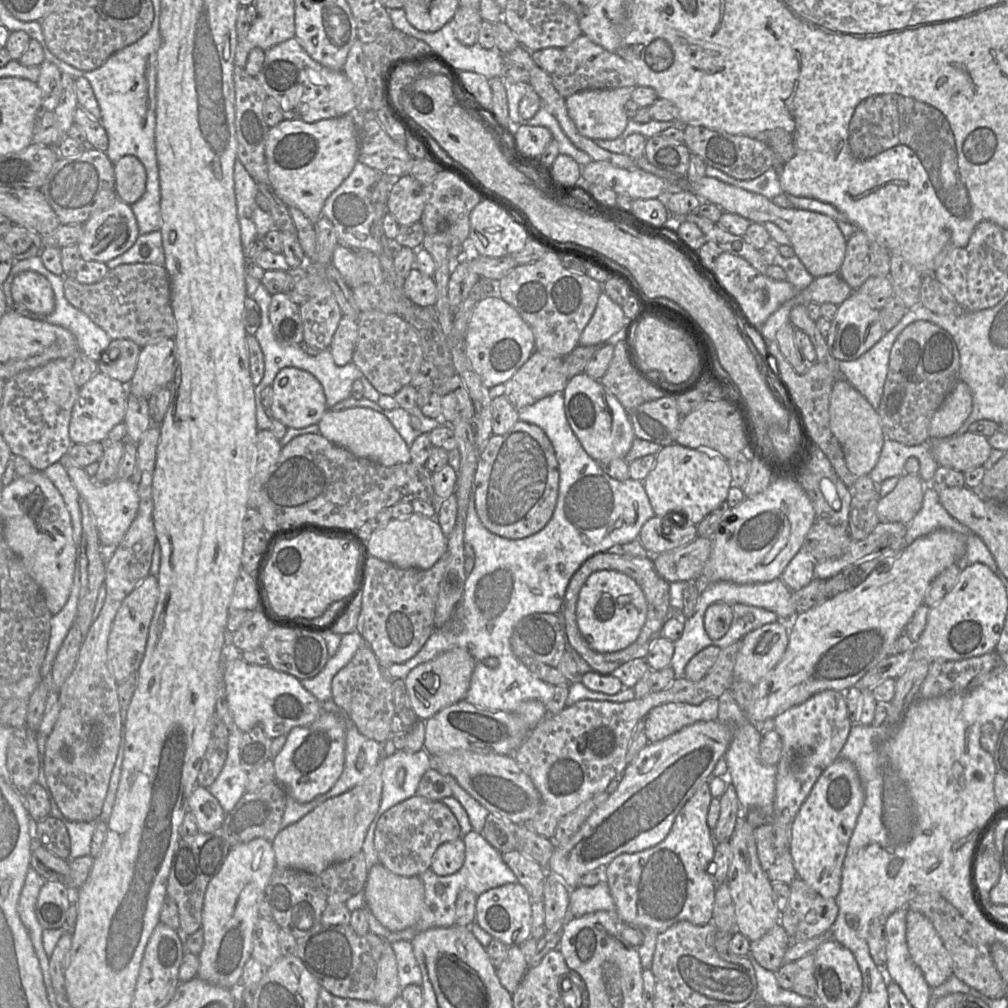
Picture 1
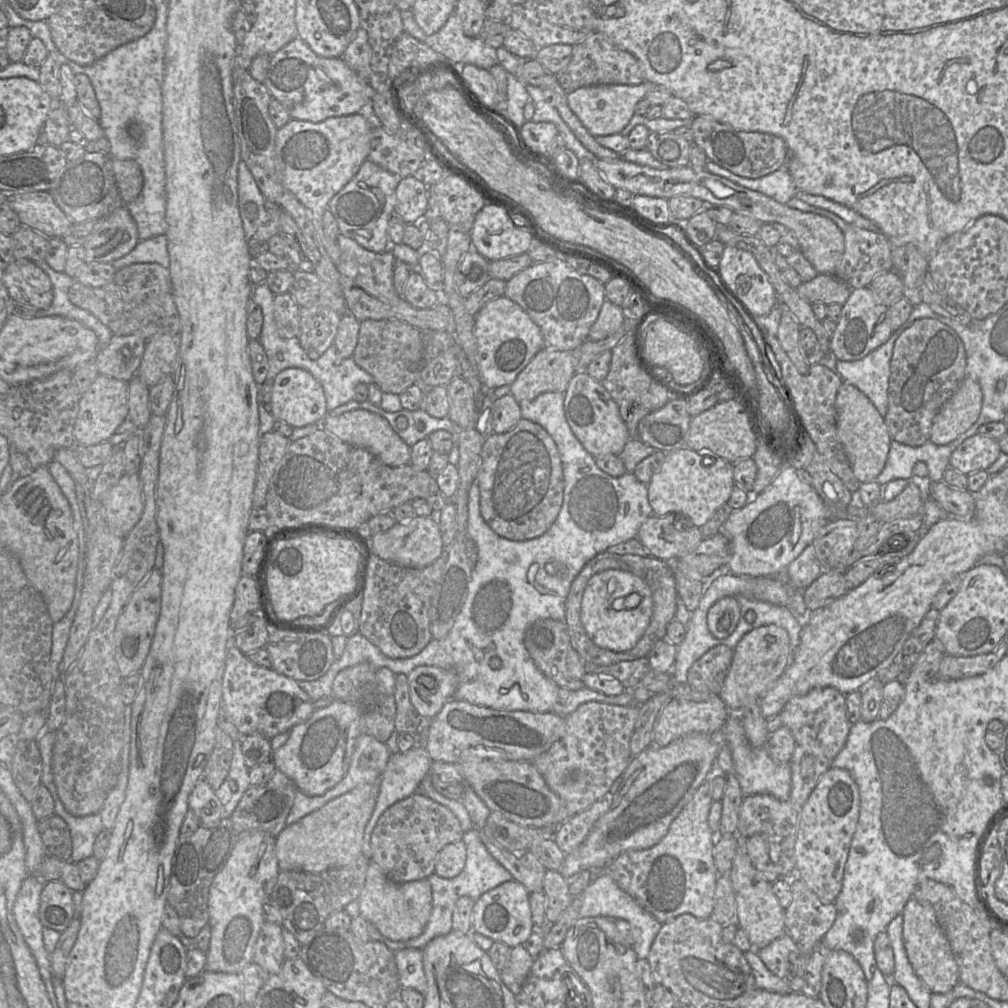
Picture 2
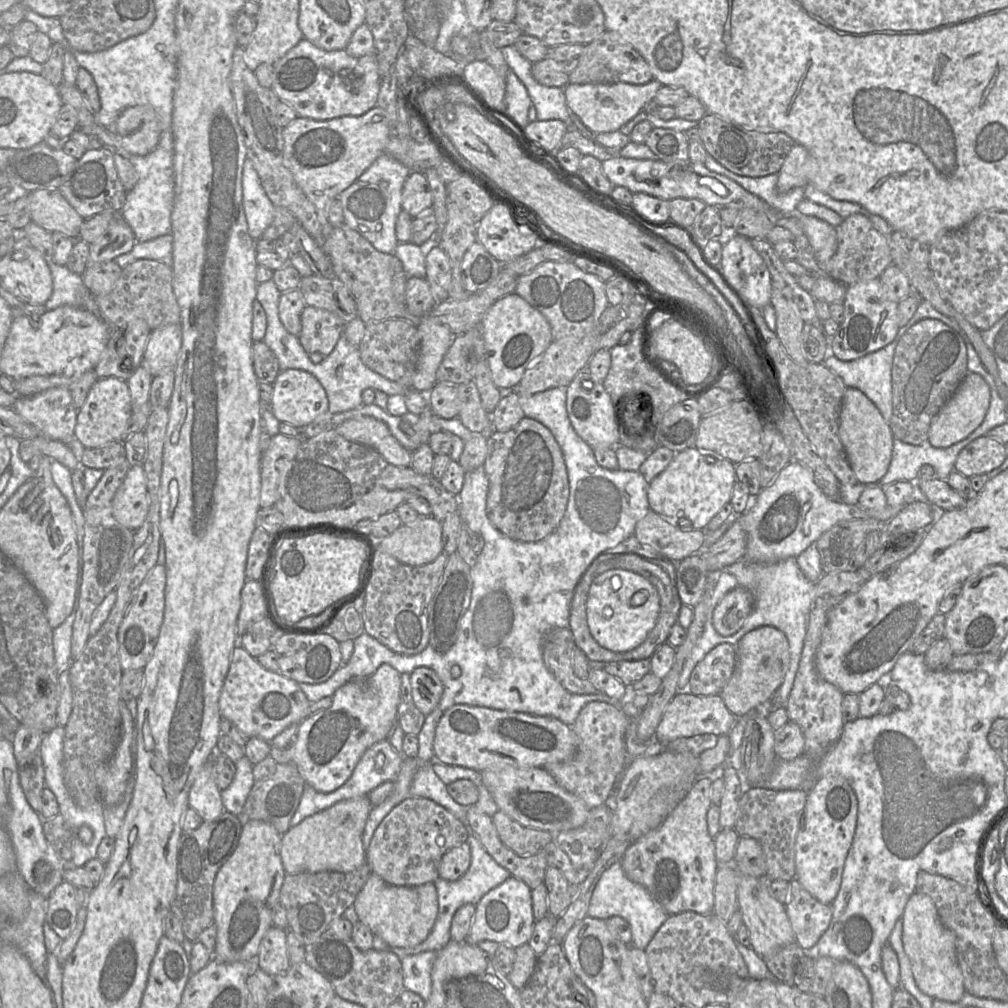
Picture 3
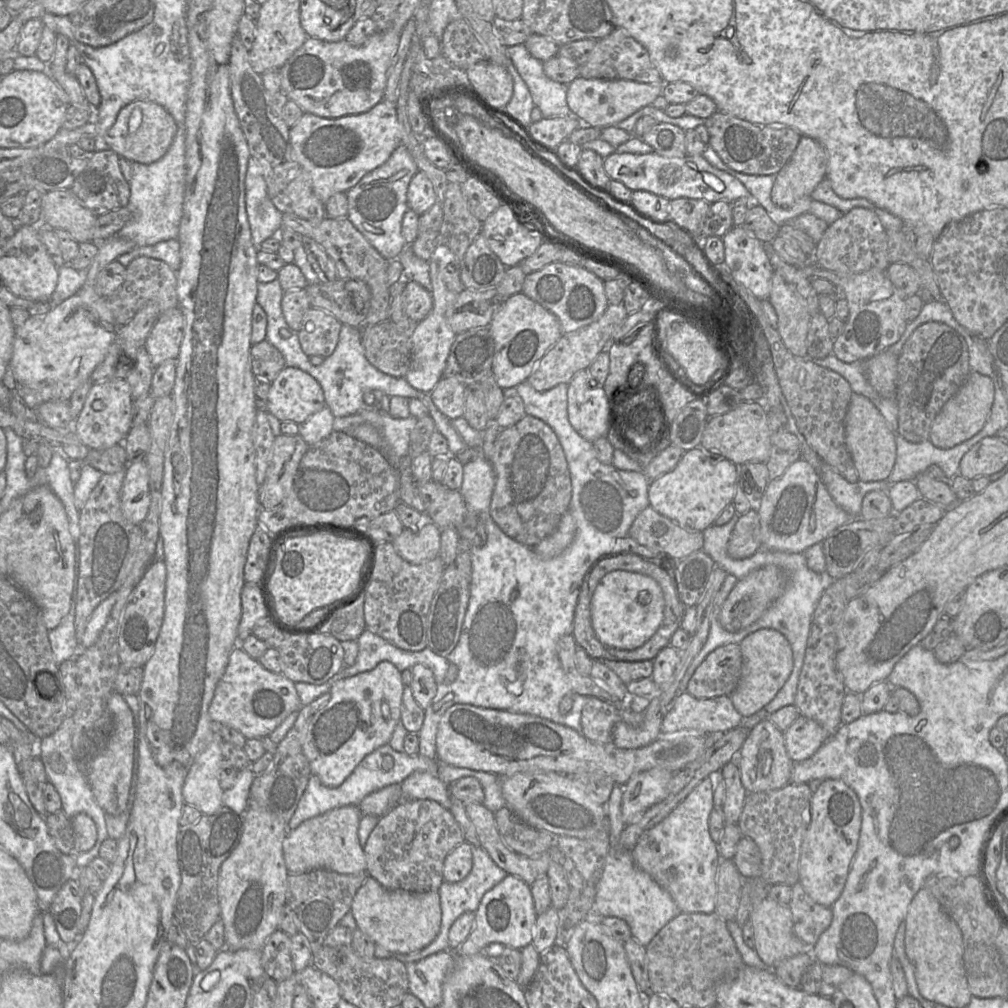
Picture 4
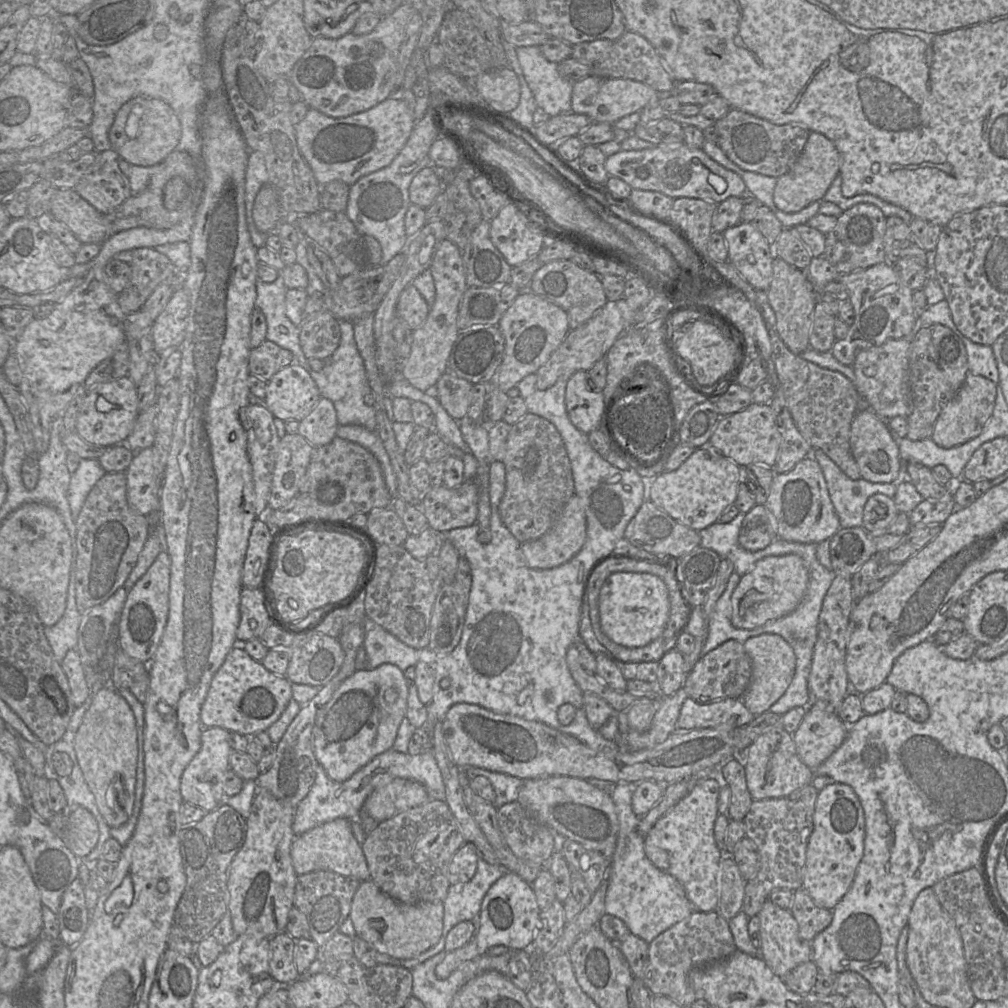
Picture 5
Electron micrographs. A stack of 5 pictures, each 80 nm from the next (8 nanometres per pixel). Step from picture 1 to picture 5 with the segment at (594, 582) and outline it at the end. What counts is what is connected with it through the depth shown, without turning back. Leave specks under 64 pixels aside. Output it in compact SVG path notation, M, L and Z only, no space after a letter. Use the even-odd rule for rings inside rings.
M616 572L601 587L598 607L601 631L609 640L624 647L643 647L657 639L666 627L670 611L668 589L653 574Z

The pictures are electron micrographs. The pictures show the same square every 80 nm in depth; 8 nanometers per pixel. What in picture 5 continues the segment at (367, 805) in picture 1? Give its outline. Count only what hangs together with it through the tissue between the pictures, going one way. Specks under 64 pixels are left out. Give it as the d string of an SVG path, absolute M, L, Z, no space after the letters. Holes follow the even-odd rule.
M336 818L295 836L291 844L291 858L297 875L324 870L355 878L360 882L371 879L363 850L346 818Z

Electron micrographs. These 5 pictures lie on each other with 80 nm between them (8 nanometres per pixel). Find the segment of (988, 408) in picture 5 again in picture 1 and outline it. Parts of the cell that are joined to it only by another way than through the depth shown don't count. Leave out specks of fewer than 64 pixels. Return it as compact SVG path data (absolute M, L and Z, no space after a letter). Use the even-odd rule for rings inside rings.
M959 381L945 398L930 422L929 437L953 436L972 411L972 393L969 386Z

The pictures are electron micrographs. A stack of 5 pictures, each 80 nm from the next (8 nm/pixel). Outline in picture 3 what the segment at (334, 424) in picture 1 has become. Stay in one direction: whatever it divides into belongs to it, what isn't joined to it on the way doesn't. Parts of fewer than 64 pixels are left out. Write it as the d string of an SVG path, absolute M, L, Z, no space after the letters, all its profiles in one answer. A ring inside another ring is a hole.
M373 417L349 419L334 428L347 440L377 450L392 465L411 466L412 452L397 441L385 423Z

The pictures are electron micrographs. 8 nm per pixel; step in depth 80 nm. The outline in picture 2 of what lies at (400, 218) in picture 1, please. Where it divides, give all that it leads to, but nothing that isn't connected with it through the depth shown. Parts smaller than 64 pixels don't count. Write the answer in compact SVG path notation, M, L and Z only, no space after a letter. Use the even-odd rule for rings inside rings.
M414 175L403 177L396 187L395 194L394 213L398 214L405 224L413 223L426 217L428 209L428 186L421 180Z

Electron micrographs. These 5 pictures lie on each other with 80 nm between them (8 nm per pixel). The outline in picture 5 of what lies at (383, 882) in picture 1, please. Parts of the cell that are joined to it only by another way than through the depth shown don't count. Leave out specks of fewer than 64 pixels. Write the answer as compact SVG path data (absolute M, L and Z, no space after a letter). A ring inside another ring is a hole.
M370 879L360 882L352 899L349 918L352 920L356 935L372 944L378 952L397 959L412 959L438 943L443 930L443 915L442 901L425 901L416 904L398 902L383 893Z

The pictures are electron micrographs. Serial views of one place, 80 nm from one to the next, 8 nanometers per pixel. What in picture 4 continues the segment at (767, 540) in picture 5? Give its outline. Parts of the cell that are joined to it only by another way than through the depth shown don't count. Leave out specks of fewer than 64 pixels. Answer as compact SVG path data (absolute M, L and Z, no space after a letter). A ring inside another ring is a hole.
M752 507L740 514L727 544L731 558L743 559L762 549L761 527L757 510Z

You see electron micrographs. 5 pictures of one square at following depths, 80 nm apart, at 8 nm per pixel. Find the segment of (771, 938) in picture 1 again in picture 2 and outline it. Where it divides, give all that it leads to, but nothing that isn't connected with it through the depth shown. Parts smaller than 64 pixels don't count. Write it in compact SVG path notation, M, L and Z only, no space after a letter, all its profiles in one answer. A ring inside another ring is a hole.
M787 932L757 951L766 967L781 979L787 977L792 961L801 954L801 949Z

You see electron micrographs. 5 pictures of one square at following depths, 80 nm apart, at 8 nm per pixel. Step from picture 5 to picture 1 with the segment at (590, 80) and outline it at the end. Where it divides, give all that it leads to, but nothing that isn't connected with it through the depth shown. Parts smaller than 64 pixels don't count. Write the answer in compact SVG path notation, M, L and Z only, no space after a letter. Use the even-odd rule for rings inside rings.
M633 87L614 89L588 89L565 98L568 114L581 135L592 139L612 140L621 136L629 118L625 104L631 99Z

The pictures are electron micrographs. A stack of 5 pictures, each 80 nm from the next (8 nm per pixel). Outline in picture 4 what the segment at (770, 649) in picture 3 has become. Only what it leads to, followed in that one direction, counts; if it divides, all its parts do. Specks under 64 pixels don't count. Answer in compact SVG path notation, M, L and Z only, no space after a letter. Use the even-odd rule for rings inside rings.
M761 628L740 642L742 673L736 689L729 696L743 717L764 709L784 686L793 669L793 653L787 638L778 630Z

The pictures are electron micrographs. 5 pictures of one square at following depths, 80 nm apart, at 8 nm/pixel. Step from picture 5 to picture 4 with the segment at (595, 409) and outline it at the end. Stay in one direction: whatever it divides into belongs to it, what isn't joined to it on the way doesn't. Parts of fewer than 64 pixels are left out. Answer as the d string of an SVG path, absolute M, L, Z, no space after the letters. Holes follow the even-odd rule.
M588 370L577 371L568 383L567 413L572 427L590 442L613 429L610 399Z

